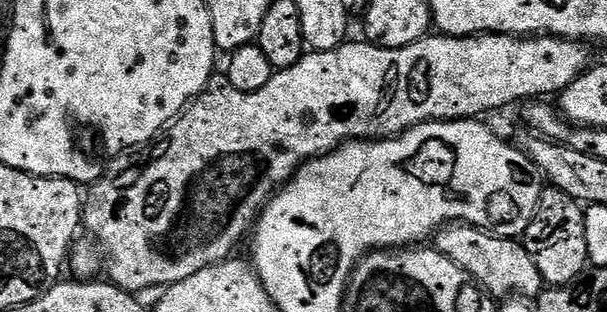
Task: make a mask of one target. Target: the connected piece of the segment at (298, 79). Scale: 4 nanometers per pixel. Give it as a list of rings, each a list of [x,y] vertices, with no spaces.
[[[428,34],[422,40],[412,42],[403,48],[381,48],[369,42],[353,44],[347,42],[336,50],[327,52],[307,51],[291,68],[275,71],[274,76],[264,86],[264,90],[241,92],[232,86],[225,78],[211,79],[208,87],[189,104],[185,105],[181,116],[169,125],[170,137],[166,140],[166,148],[147,147],[137,154],[118,154],[109,165],[105,165],[101,176],[89,185],[82,206],[82,223],[85,231],[90,231],[93,243],[100,249],[104,257],[104,272],[107,272],[109,283],[131,294],[142,294],[145,288],[165,289],[176,282],[184,282],[184,278],[192,278],[192,274],[204,270],[209,264],[219,264],[231,259],[238,248],[238,243],[245,241],[251,235],[252,229],[258,223],[258,217],[270,202],[270,197],[280,188],[286,187],[298,167],[307,160],[325,156],[333,152],[339,144],[348,140],[385,140],[391,136],[400,136],[418,124],[427,124],[429,120],[469,120],[485,117],[485,112],[494,112],[505,104],[534,102],[539,98],[550,98],[550,95],[560,94],[567,86],[591,67],[590,52],[581,40],[565,40],[562,36],[507,36],[505,34],[479,34],[477,36],[443,36]]]

